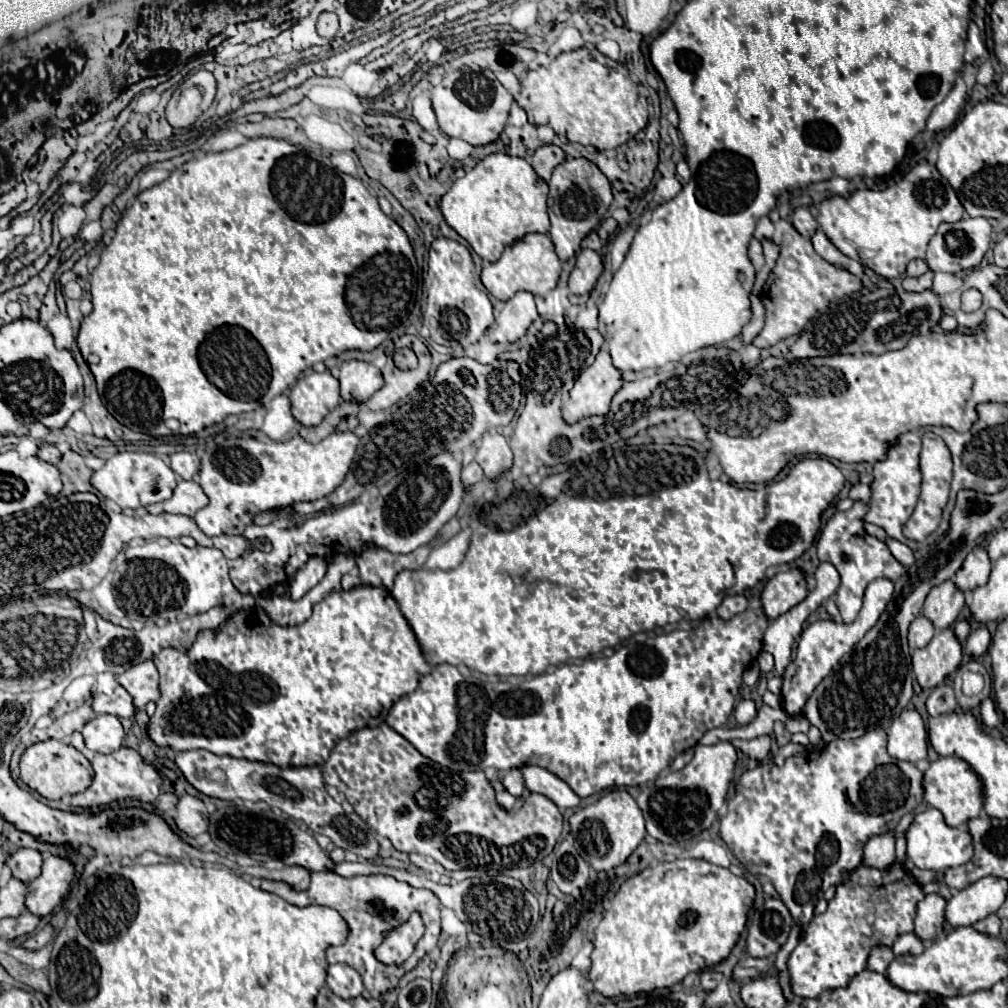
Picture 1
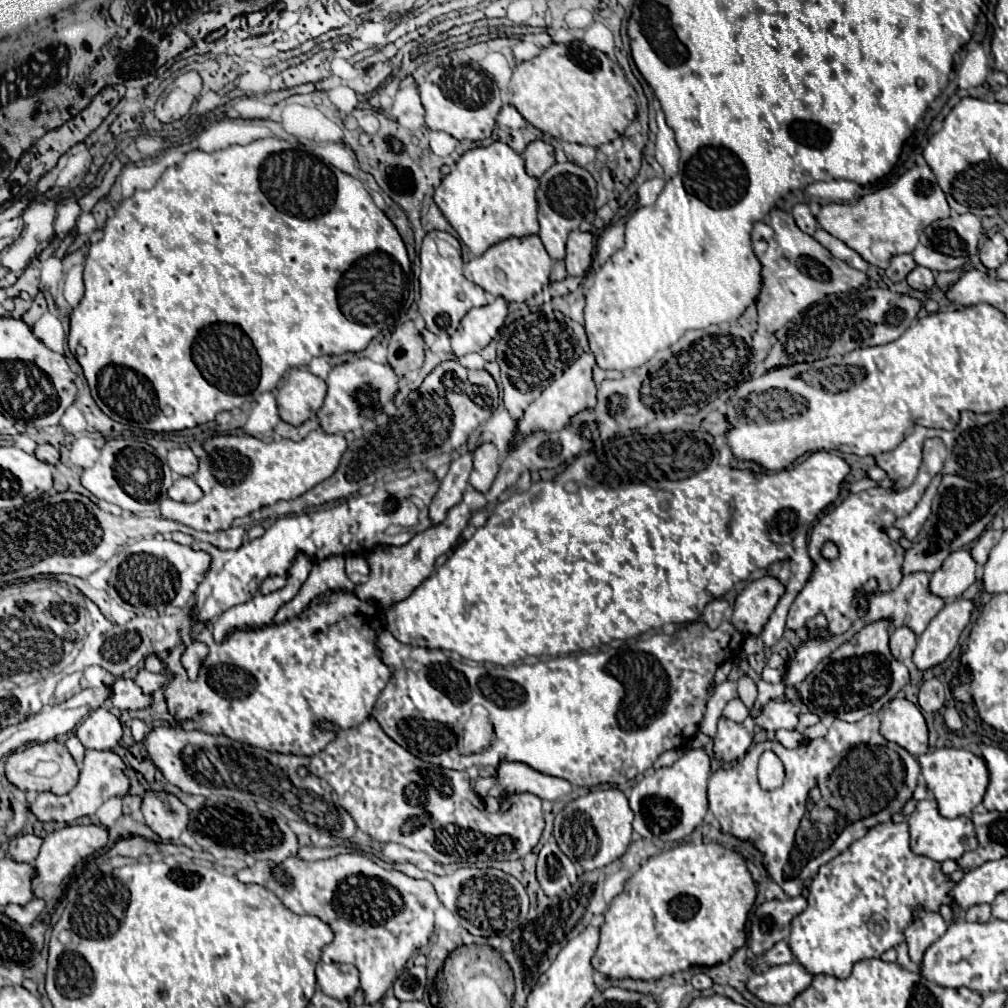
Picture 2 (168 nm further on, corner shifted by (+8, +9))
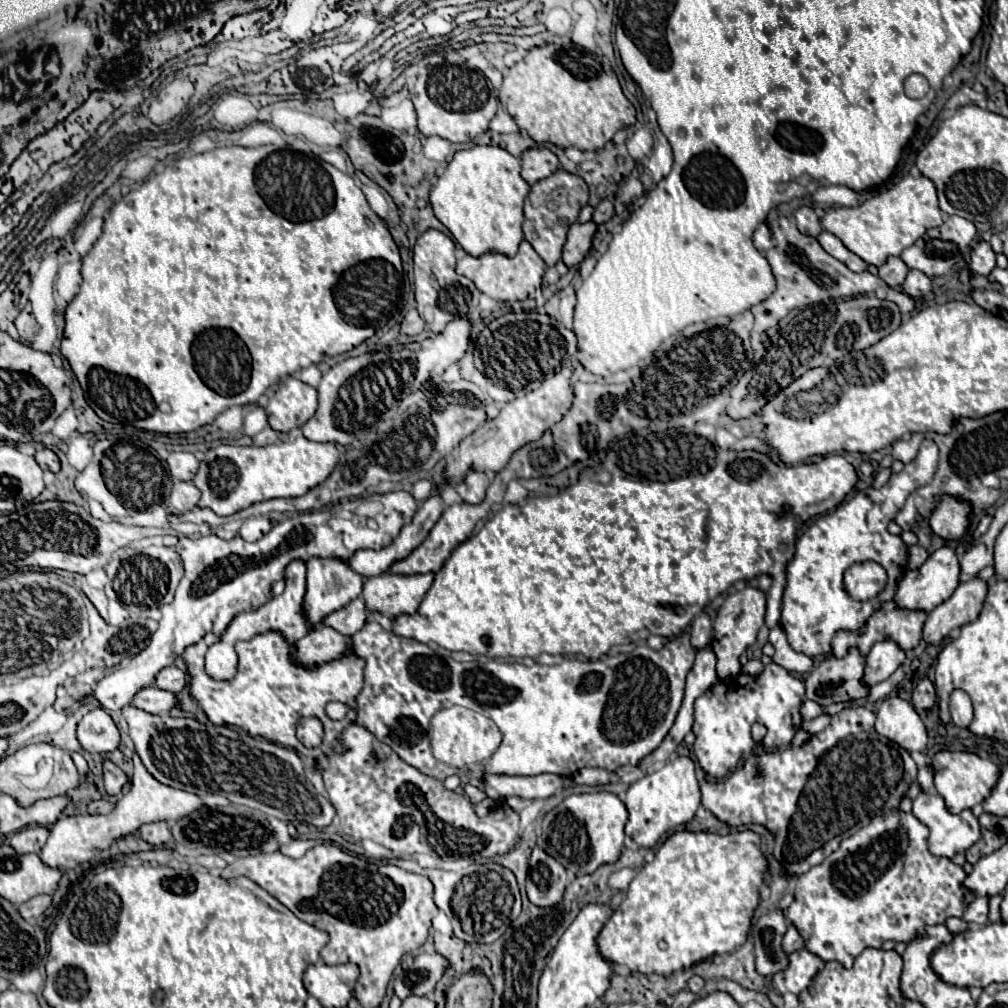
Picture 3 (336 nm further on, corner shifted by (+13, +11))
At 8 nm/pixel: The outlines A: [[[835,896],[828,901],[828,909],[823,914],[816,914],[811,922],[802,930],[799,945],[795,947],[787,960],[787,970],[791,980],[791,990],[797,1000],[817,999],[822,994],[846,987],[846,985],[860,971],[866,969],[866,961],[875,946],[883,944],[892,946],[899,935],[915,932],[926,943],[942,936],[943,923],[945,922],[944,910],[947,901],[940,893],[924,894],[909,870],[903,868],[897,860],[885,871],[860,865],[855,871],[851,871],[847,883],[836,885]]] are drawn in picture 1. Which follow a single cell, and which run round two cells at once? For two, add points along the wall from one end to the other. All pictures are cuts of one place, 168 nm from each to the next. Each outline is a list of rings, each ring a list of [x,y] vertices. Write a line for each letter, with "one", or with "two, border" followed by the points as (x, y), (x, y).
A: two, border (924, 894), (916, 903), (913, 918), (914, 931)

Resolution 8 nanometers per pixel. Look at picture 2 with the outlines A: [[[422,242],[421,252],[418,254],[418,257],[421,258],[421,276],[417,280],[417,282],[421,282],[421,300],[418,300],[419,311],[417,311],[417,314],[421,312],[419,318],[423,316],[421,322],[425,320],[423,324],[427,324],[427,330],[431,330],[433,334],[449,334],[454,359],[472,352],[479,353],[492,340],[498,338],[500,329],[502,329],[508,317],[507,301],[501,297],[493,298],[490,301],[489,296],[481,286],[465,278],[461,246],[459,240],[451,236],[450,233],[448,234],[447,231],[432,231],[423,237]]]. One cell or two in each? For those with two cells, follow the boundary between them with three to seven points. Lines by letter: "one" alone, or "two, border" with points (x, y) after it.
A: two, border (490, 301), (484, 305), (472, 308), (458, 322), (451, 336)

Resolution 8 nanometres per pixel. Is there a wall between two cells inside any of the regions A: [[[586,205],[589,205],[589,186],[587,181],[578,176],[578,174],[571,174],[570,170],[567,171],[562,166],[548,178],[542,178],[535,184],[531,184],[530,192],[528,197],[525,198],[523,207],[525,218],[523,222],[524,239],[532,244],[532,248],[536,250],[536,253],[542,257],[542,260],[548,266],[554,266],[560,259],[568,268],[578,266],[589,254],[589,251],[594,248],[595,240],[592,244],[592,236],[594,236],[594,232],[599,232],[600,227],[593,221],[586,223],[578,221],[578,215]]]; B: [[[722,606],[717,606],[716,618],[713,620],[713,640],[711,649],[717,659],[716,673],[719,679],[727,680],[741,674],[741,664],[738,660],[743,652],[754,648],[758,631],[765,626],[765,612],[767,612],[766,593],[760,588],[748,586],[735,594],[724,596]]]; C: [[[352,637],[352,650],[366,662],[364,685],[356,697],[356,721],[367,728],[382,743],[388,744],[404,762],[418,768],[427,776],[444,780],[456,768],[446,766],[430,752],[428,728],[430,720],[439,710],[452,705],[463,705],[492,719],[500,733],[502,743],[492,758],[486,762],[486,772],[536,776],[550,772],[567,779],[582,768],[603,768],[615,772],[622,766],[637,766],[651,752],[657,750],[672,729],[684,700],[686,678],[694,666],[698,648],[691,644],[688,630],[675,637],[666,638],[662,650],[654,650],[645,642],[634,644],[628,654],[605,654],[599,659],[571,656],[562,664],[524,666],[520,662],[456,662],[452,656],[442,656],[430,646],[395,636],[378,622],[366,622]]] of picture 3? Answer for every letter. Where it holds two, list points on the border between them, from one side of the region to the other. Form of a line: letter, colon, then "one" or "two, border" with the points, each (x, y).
A: two, border (577, 221), (567, 229), (565, 241), (561, 249), (561, 258)
B: one
C: one

